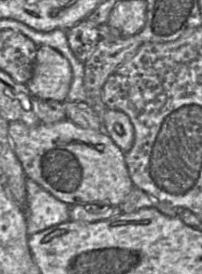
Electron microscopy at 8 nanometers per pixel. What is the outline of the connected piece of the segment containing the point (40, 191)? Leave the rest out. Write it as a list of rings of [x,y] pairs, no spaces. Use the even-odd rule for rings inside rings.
[[[29,178],[26,180],[24,209],[29,236],[70,221],[70,205],[57,199]]]

